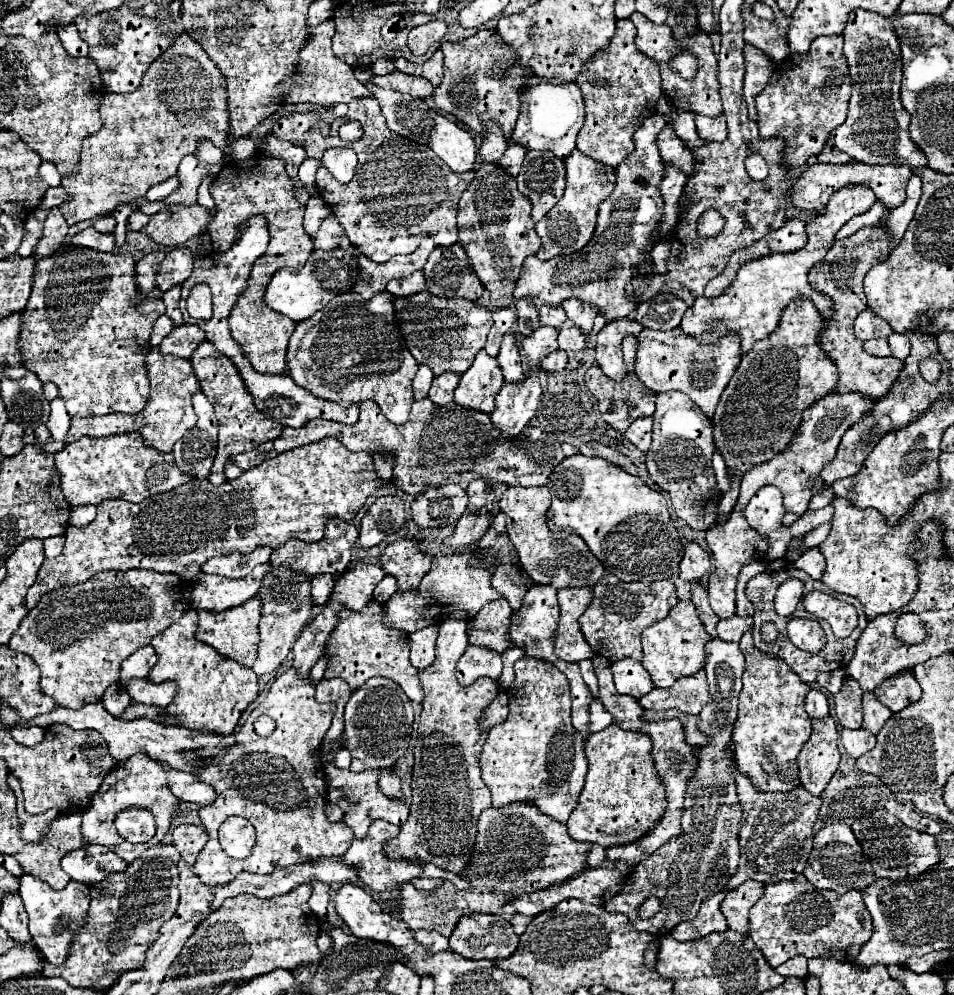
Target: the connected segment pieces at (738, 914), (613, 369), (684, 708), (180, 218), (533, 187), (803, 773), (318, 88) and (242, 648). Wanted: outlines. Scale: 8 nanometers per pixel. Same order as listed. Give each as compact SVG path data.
M747 880L739 888L727 892L725 900L721 902L721 912L727 918L727 926L731 930L747 934L749 910L763 896L763 890L765 890L763 884L759 884L755 880Z
M615 320L607 324L599 334L597 334L597 364L603 370L605 376L609 376L615 382L621 382L627 376L625 362L623 362L623 352L621 352L621 342L629 334L639 334L643 326L633 320Z
M697 672L687 678L679 678L671 688L653 688L639 700L643 710L669 710L677 708L685 714L699 714L701 708L709 702L709 688L705 672Z
M167 206L161 214L151 216L149 224L141 230L161 246L183 246L189 238L197 238L209 222L209 212L195 206Z
M529 150L517 176L519 192L533 204L533 220L539 222L563 196L565 164L551 152Z
M833 718L813 720L813 734L799 754L801 784L813 796L821 796L839 766L841 754L837 738L839 734Z
M325 20L323 24L319 24L313 34L307 40L305 52L301 52L301 62L299 62L299 70L295 74L293 82L283 82L281 88L291 92L287 96L287 104L297 104L297 102L313 102L313 104L321 104L325 106L329 100L337 100L337 102L351 102L355 98L361 96L373 96L371 90L367 90L363 84L357 82L353 68L349 64L343 64L337 56L333 56L333 48L331 48L331 38L335 34L335 24L333 20Z
M259 596L249 598L241 606L229 608L225 612L199 612L199 630L197 640L215 648L223 658L231 658L241 666L253 668L259 644L259 616L261 616L261 600Z

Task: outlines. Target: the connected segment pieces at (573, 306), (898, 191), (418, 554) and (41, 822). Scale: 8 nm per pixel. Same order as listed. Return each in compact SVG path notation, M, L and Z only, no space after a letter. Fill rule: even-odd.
M567 298L561 306L563 306L563 310L567 312L567 318L569 318L575 326L583 328L585 336L589 336L589 334L591 334L591 326L593 326L593 318L597 316L595 304L583 304L581 300L571 300L571 298Z
M851 162L851 164L845 164L845 166L815 164L815 166L809 166L795 180L795 184L791 188L791 202L797 210L823 214L825 206L827 206L827 200L833 196L833 192L837 192L839 188L851 186L851 184L863 184L863 186L869 186L875 192L877 202L881 202L887 208L897 208L905 200L905 188L907 188L909 178L911 178L911 172L905 166L891 166L891 164L887 164L887 166L869 166L869 164L859 164L859 162Z
M406 537L390 543L379 560L383 570L397 578L397 586L403 592L417 590L431 564L431 556L419 549L418 540Z
M9 778L7 784L13 790L13 794L17 796L17 814L19 814L19 820L21 820L21 834L23 834L23 838L29 840L29 842L39 842L41 832L49 826L51 820L57 818L55 808L51 812L45 812L45 814L39 814L39 816L31 816L23 808L23 792L21 792L19 780L17 778Z

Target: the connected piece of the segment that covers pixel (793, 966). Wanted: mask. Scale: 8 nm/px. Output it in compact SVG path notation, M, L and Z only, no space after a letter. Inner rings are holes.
M795 956L795 958L787 960L785 964L781 964L779 968L775 968L775 972L779 972L779 974L785 976L785 978L789 978L789 976L795 976L795 978L807 978L807 958Z

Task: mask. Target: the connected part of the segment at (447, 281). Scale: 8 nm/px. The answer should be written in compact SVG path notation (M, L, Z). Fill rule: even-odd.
M461 244L451 248L435 248L423 268L427 290L441 298L477 300L485 288L475 272L469 272L469 256Z

